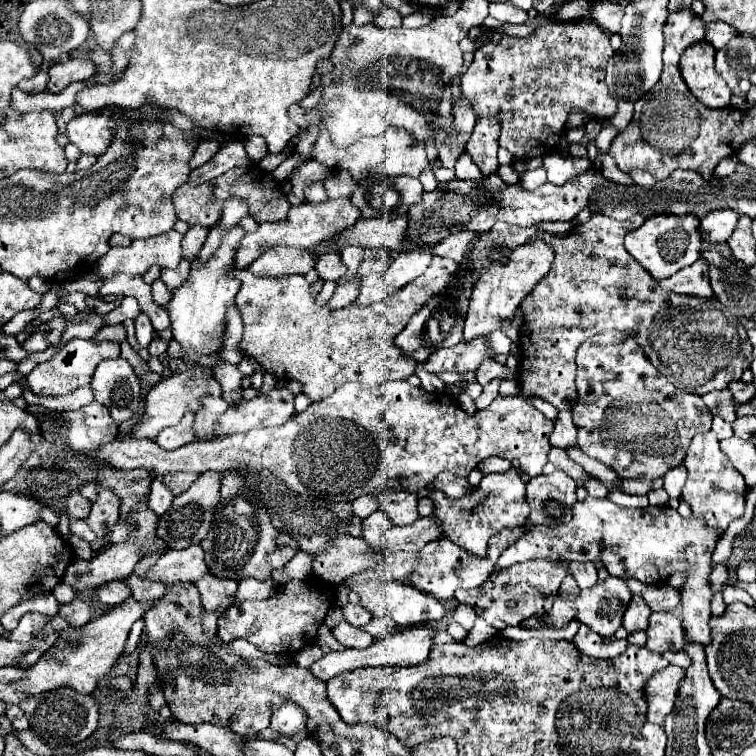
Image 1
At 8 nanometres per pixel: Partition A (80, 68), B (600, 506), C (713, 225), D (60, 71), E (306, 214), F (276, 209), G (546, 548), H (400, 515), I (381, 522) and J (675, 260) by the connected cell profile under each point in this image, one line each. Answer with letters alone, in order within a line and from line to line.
A D
B G
C
E
F
H
I
J

